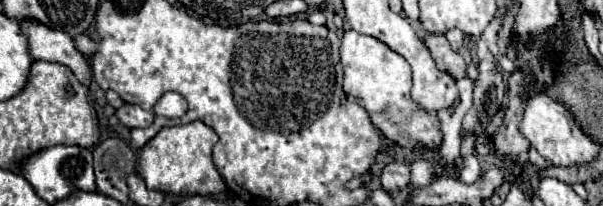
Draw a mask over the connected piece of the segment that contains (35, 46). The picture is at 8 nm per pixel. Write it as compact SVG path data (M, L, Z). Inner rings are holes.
M23 19L21 29L27 35L31 59L63 63L77 75L77 79L83 85L87 85L87 87L91 85L93 77L91 77L89 63L87 63L85 55L81 55L75 49L71 35L67 35L65 31L45 27L43 23L37 23L37 19Z

